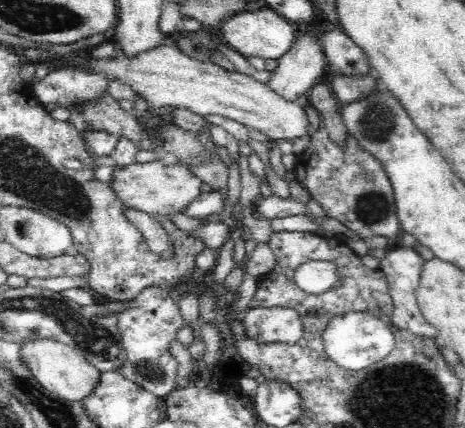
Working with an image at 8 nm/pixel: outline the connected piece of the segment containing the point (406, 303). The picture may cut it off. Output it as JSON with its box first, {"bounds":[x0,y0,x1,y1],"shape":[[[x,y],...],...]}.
{"bounds":[380,243,438,340],"shape":[[[393,243],[388,249],[385,258],[380,260],[380,269],[387,277],[389,294],[394,304],[392,326],[408,330],[411,334],[438,340],[437,328],[427,322],[416,299],[416,288],[419,286],[424,264],[424,258],[421,258],[421,255],[416,250],[413,250],[410,246]]]}

